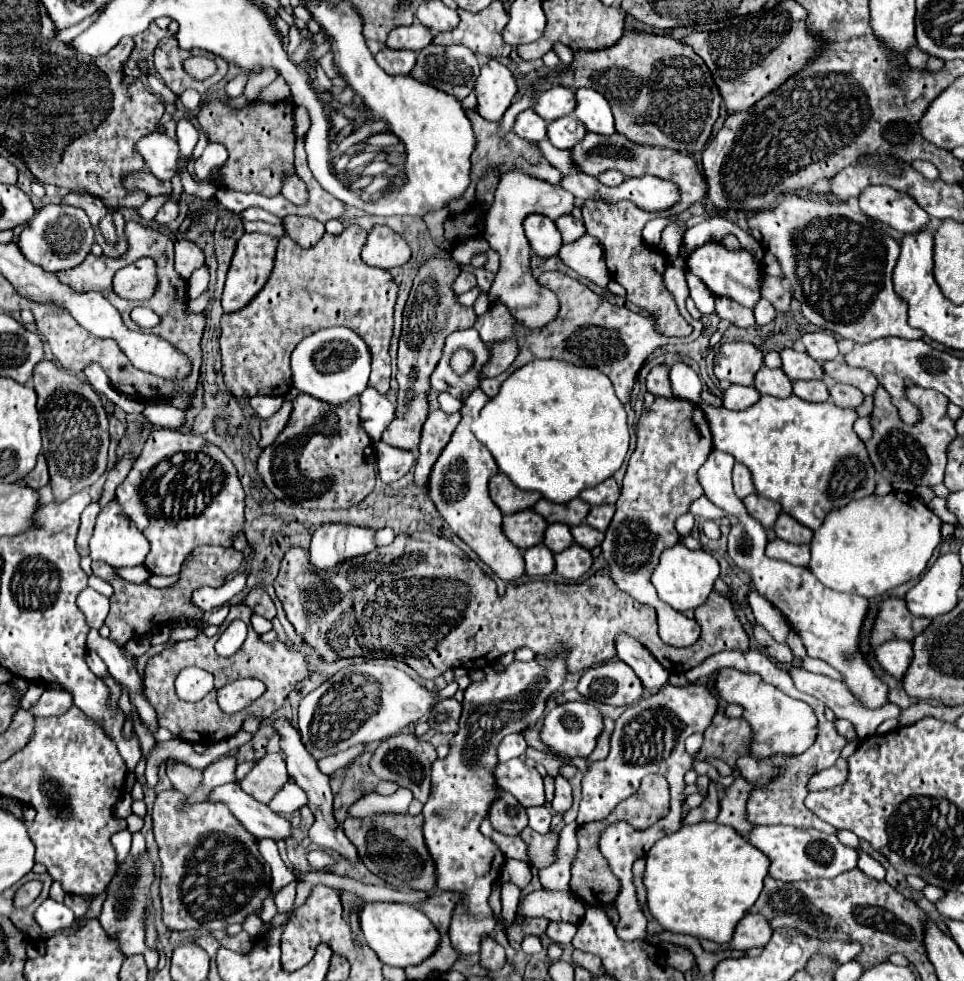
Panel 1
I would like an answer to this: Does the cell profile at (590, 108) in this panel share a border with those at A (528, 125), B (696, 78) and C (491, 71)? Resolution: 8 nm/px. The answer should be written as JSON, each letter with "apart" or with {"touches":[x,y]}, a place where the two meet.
{"A":"apart","B":{"touches":[604,98]},"C":"apart"}

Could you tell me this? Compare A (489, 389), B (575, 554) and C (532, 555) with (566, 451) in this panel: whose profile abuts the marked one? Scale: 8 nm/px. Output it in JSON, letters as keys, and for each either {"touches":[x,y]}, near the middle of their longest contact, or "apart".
{"A":{"touches":[498,389]},"B":"apart","C":"apart"}

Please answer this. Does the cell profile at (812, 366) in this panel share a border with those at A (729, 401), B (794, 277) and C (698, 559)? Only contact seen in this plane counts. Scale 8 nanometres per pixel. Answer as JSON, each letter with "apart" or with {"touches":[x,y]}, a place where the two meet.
{"A":"apart","B":"apart","C":"apart"}

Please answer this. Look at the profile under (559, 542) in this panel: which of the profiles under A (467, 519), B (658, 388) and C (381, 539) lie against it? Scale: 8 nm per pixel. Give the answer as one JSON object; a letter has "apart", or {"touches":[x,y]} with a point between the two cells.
{"A":"apart","B":"apart","C":"apart"}

